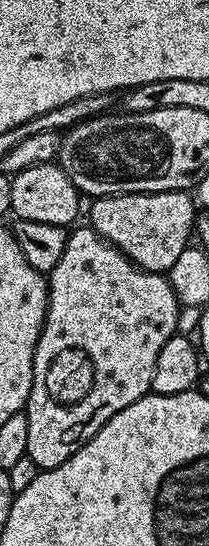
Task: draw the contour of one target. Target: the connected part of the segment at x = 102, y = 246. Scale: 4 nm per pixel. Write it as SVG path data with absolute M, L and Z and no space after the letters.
M91 227L75 229L73 228L69 232L66 251L62 251L62 259L58 259L58 263L53 267L51 273L47 274L48 310L34 351L32 386L26 406L28 414L28 422L26 423L28 451L26 455L30 459L34 459L37 470L53 469L58 467L58 463L66 463L66 459L70 459L70 455L74 455L74 451L81 449L109 419L118 415L118 411L122 411L122 407L130 407L130 403L148 396L154 379L154 363L158 363L158 351L162 351L166 339L170 339L177 332L176 324L179 323L180 312L182 312L180 301L174 295L174 287L170 287L165 274L151 273L140 269L122 250L116 249L104 238L97 235L95 229Z

